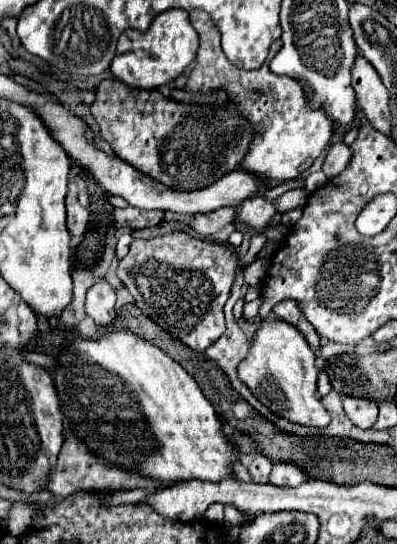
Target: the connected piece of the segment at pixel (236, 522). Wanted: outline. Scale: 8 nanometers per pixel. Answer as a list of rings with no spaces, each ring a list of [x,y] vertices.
[[[224,505],[225,524],[232,526],[241,526],[243,519],[245,519],[245,515],[241,515],[241,513],[233,505]]]

